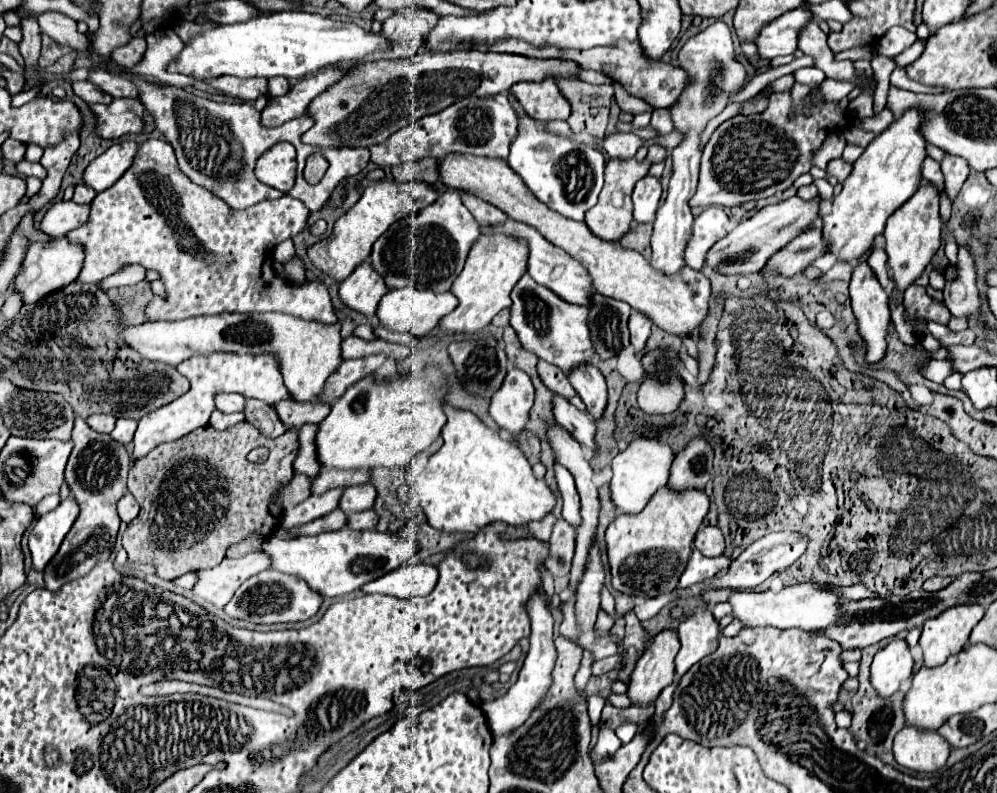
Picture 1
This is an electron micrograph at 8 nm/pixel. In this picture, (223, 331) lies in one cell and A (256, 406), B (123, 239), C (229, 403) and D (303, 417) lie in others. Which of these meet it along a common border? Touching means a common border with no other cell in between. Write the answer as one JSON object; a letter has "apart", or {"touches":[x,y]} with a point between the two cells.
{"A":"apart","B":{"touches":[248,312]},"C":"apart","D":{"touches":[302,401]}}

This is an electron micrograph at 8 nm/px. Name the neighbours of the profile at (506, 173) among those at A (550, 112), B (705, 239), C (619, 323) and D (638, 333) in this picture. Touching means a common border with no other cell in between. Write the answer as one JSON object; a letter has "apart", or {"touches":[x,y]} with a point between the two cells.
{"A":"apart","B":{"touches":[694,269]},"C":{"touches":[616,299]},"D":{"touches":[644,313]}}

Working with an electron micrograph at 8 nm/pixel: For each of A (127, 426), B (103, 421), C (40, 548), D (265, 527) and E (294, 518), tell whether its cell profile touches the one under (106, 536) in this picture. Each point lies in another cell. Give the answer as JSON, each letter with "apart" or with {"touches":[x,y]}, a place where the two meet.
{"A":{"touches":[118,442]},"B":{"touches":[94,429]},"C":{"touches":[67,532]},"D":{"touches":[127,476]},"E":"apart"}

